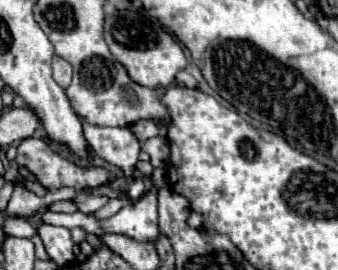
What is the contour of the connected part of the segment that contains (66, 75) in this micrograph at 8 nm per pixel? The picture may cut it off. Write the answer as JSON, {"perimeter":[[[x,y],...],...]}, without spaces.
{"perimeter":[[[54,56],[52,68],[54,68],[54,80],[56,80],[56,84],[60,84],[62,88],[68,88],[70,80],[72,80],[72,66],[64,58]]]}

